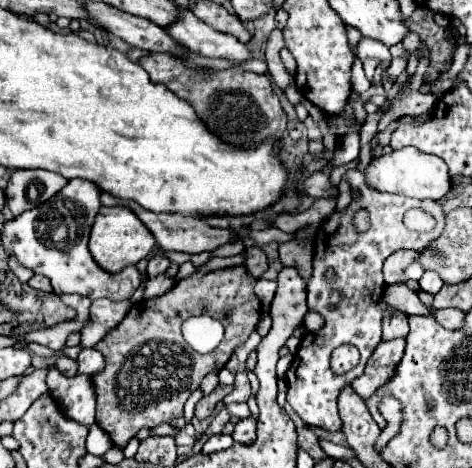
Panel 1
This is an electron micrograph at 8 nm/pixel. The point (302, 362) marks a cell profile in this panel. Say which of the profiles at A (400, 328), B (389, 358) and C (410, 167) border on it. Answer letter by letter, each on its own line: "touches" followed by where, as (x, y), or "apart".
A: touches (381, 322)
B: touches (366, 362)
C: touches (397, 194)

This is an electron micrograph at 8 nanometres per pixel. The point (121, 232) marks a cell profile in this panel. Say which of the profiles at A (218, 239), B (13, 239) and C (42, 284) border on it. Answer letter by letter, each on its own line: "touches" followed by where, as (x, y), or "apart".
A: touches (141, 221)
B: touches (93, 256)
C: apart

